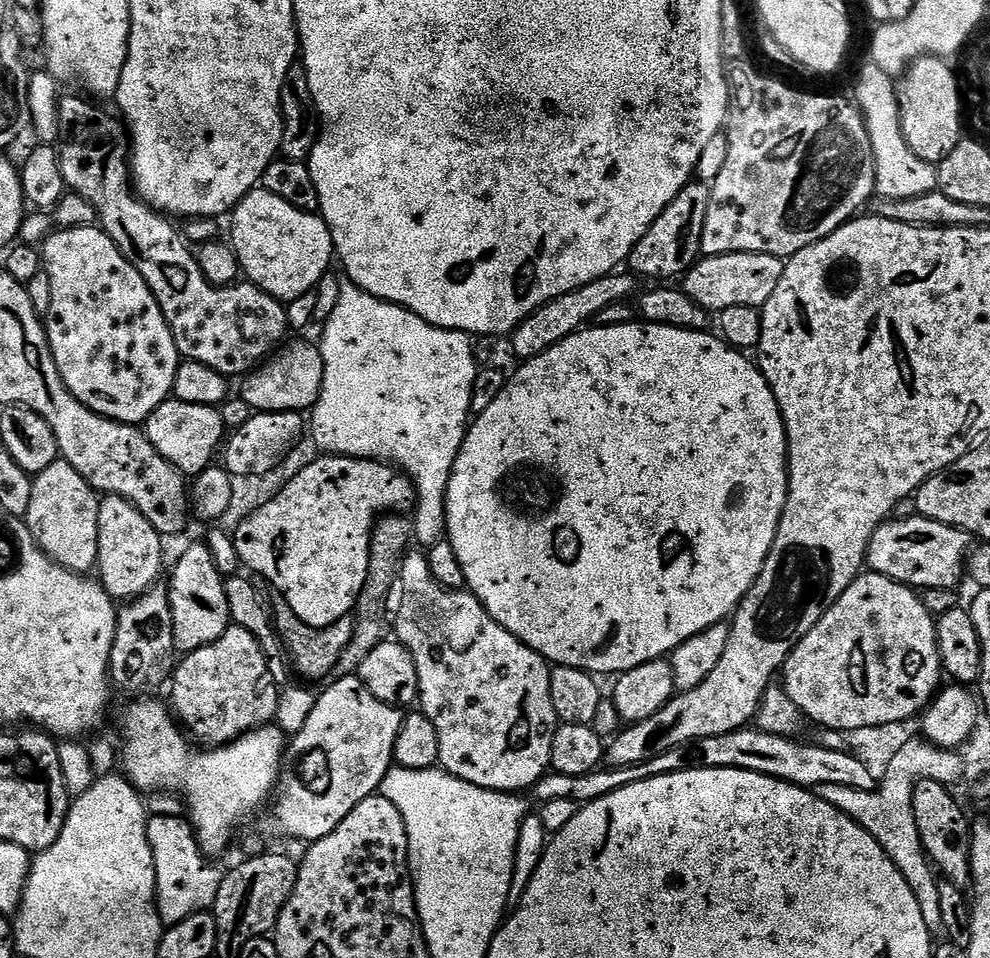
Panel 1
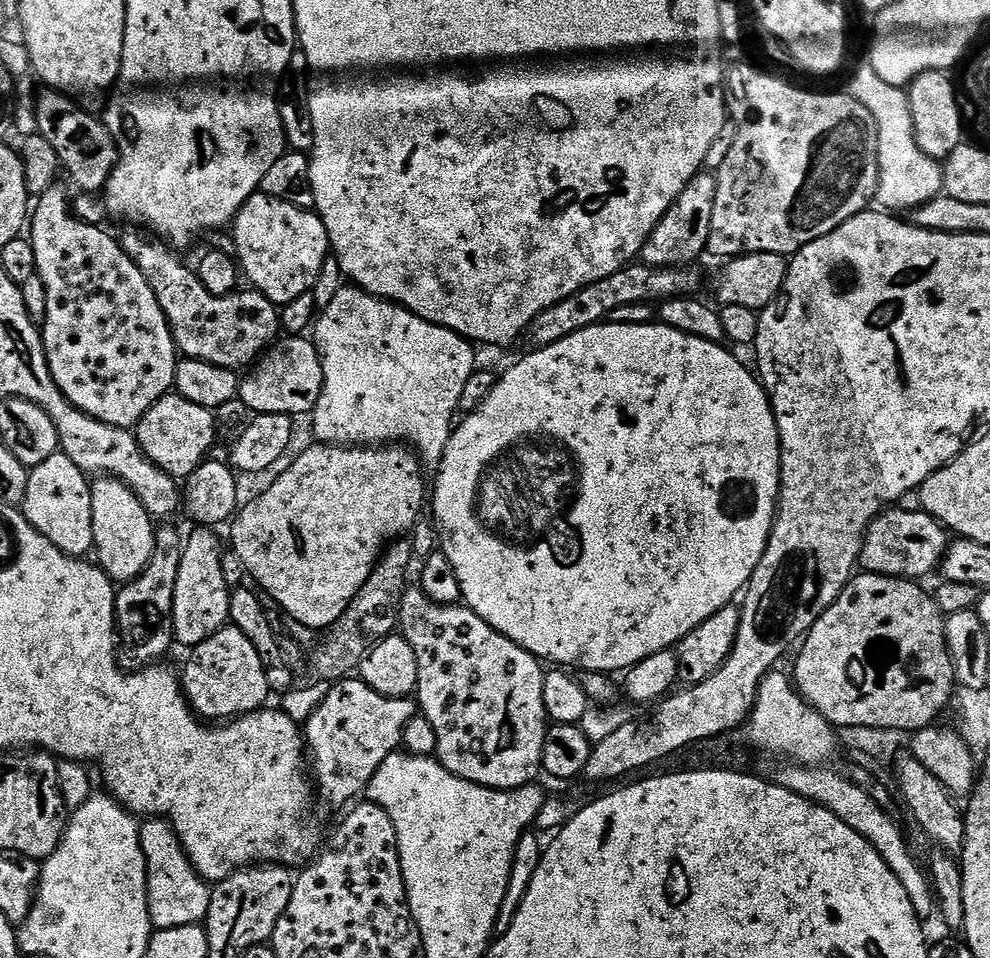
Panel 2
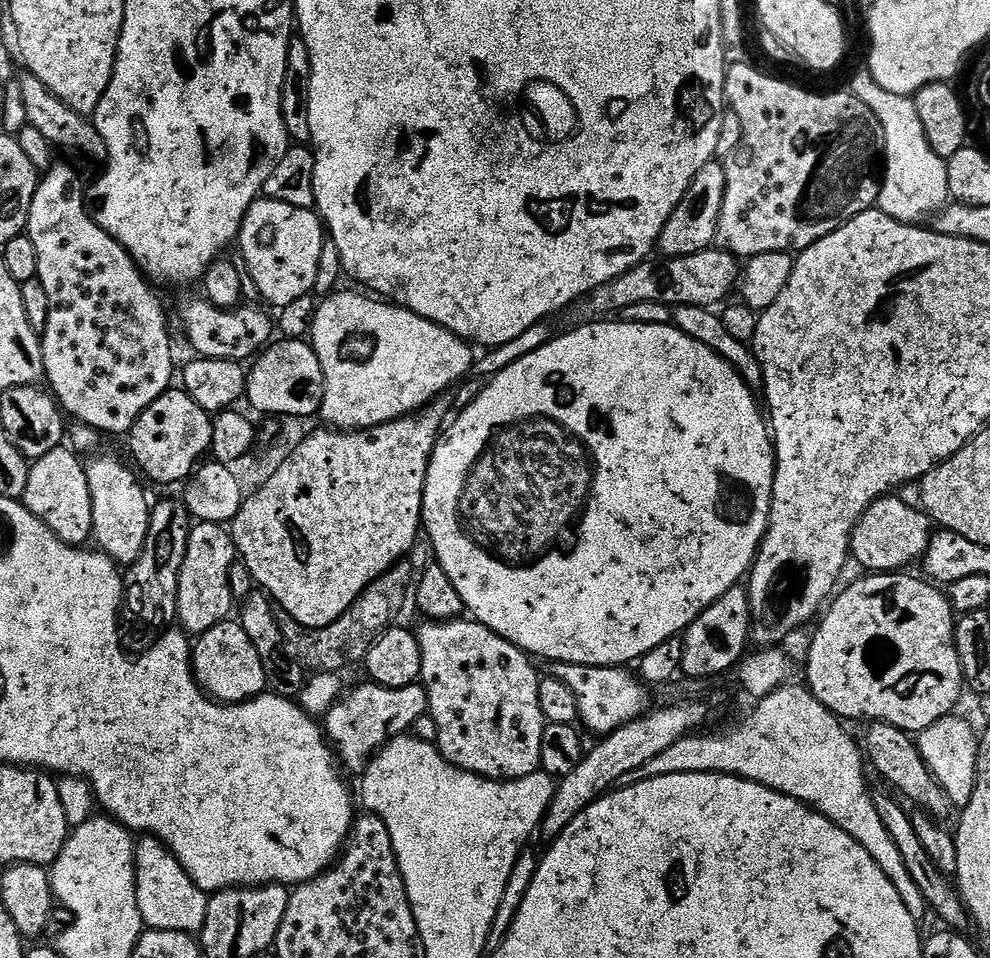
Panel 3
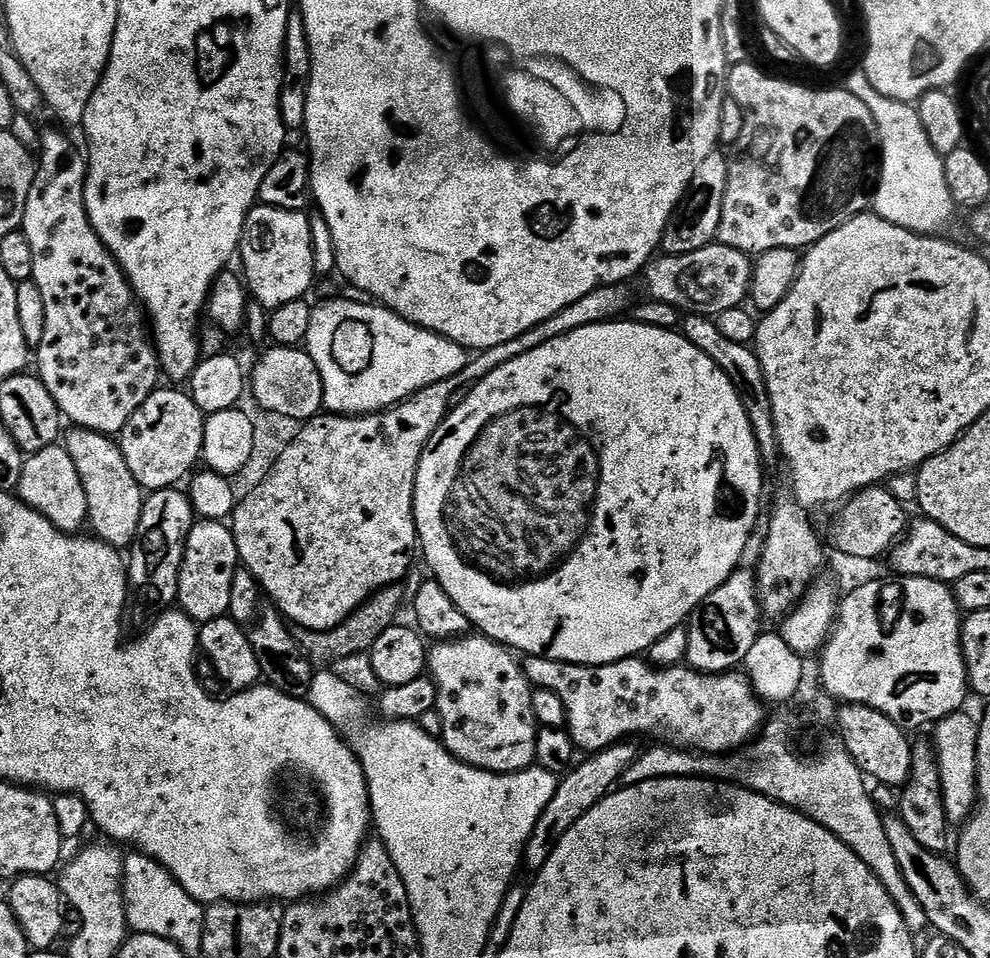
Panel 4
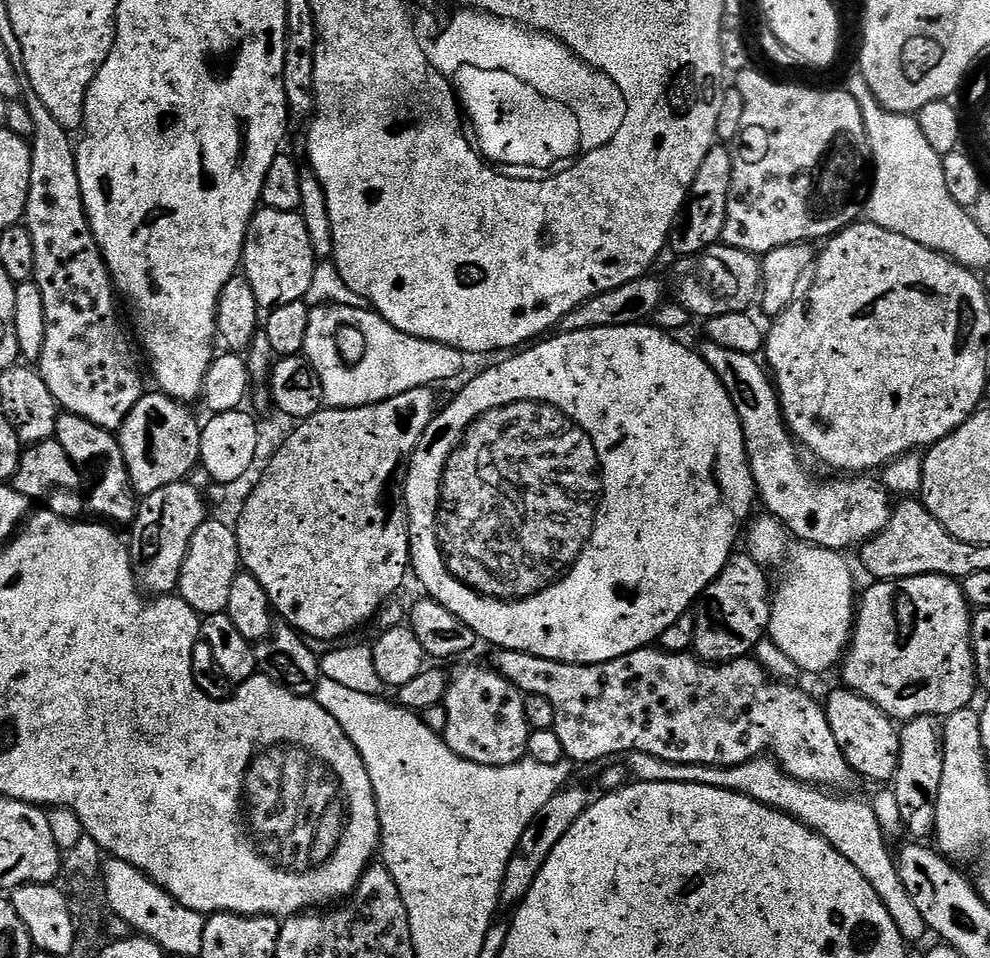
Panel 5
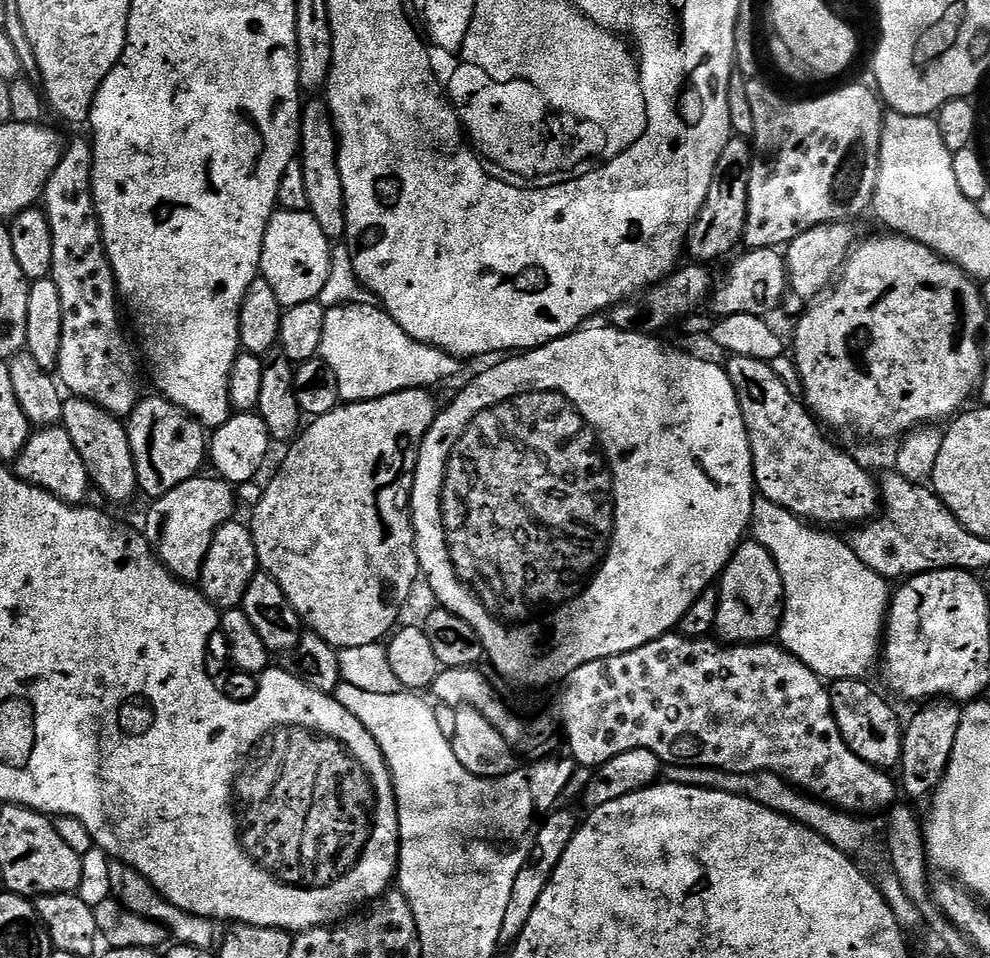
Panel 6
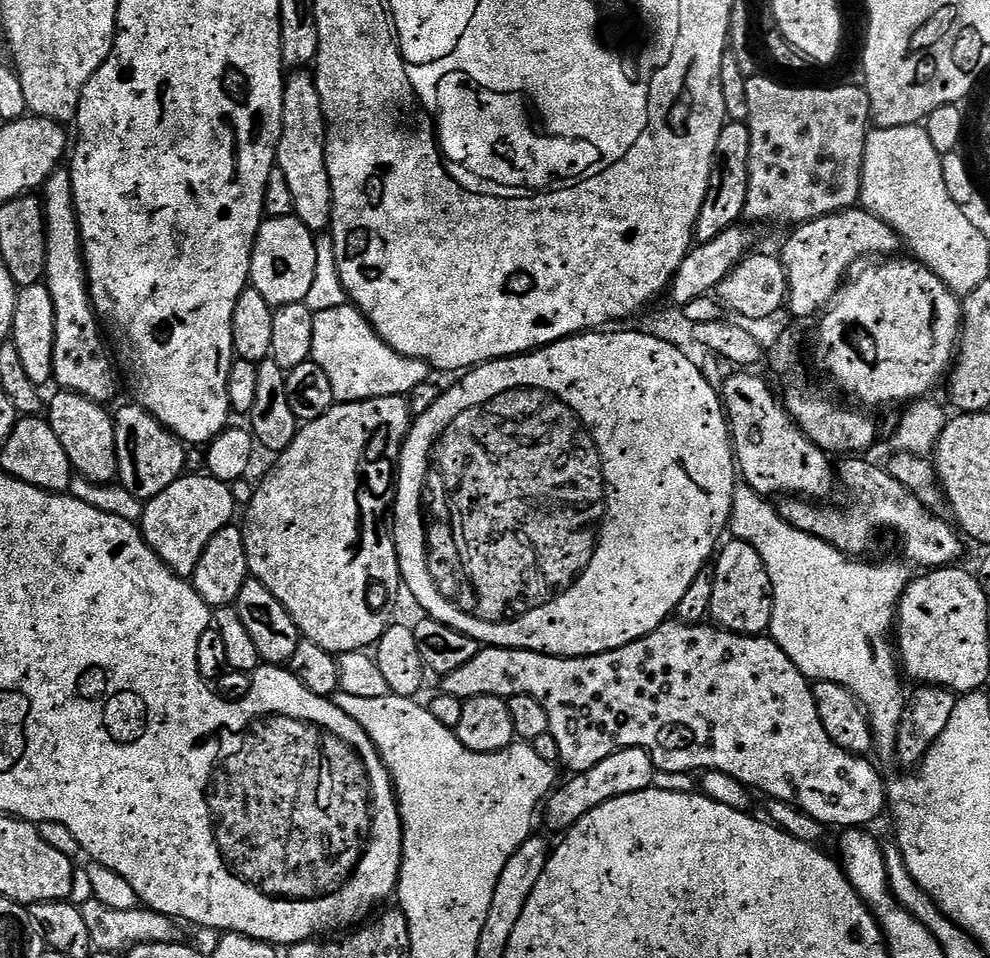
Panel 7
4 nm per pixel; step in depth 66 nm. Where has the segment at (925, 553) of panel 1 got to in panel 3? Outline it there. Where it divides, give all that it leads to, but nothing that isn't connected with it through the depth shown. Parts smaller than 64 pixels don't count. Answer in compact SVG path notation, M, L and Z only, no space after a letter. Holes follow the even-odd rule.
M896 494L879 496L854 526L850 556L865 568L865 573L896 574L923 557L933 535L934 524L928 519L927 512L906 506Z

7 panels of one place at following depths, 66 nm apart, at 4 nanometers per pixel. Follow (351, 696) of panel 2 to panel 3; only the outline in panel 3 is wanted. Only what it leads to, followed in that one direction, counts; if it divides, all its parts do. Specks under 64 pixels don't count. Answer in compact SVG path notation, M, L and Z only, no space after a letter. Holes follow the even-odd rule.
M365 682L352 693L341 695L328 709L322 720L322 727L345 769L356 774L363 773L369 759L397 736L403 736L428 712L428 695L423 683L417 682L401 688L384 688L380 684Z

